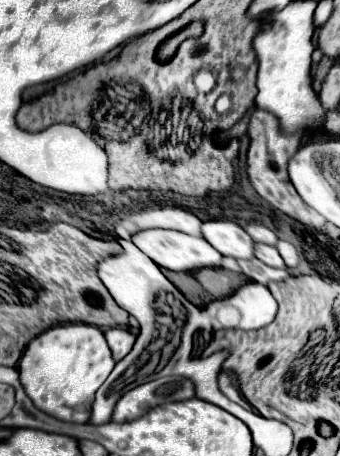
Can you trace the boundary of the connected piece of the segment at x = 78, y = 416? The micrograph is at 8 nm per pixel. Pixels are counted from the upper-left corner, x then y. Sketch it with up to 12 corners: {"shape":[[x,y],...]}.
{"shape":[[62,324],[18,364],[34,406],[86,422],[116,362],[104,332]]}

